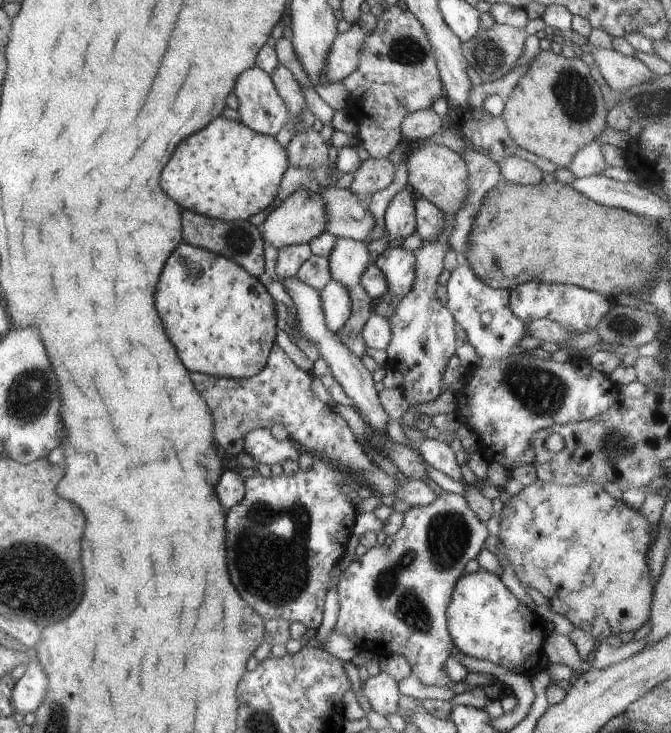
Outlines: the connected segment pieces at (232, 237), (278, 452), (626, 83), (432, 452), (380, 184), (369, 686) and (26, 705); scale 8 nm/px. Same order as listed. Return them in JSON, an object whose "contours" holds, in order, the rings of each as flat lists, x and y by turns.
{"contours":[[[182,210,182,242,199,247,236,262,248,275,260,279,265,275,265,253,262,236,248,221,222,221,196,212]],[[257,429,250,432,244,440,242,451,250,455,254,461,267,464,272,467,274,464,282,465,286,460,298,458,302,450,291,438,278,440,272,436,270,429]],[[587,44,586,51,592,55,611,92,622,92,647,83,655,75,636,57,624,56,613,49,600,49]],[[424,439,416,444,422,458,431,466,432,473,438,470,454,481,464,482,461,468,456,461,454,450,442,440]],[[370,158,362,162,360,168,354,172,354,180,350,186,351,192,369,200,370,196,392,184,397,167,389,159,384,158]],[[380,672,378,676,369,677,364,682,364,694,372,705,372,711,386,717,399,711,400,692,398,683,392,676]],[[34,650,28,651,29,663,26,673,15,682,12,703,17,712,35,712,41,705,48,686,48,678]]]}

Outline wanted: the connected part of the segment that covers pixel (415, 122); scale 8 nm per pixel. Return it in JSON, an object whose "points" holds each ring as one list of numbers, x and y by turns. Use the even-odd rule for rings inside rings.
{"points":[[430,108,409,113,403,119,402,132,404,138,411,142,422,142,431,139,448,125,446,118,439,116]]}

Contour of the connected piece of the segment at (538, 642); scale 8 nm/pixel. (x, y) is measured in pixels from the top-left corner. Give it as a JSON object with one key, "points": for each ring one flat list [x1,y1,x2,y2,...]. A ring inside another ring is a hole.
{"points":[[487,571,464,574,458,580,446,617,450,637,459,652,489,660,508,672,524,667,532,656,542,654,548,636,546,617,520,604,500,576]]}

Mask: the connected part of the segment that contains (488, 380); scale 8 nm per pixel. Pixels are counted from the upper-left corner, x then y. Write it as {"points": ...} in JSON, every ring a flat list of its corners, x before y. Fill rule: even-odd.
{"points":[[461,260,459,266,454,268,450,273,451,276,446,282,446,292,448,293,448,300,446,300,447,308,453,313,454,319,456,320,457,327,466,332,468,337,468,343,474,347,474,350,478,354,478,362,475,365,472,365,468,369,468,376,466,376,466,384,462,386,461,390,454,392,456,400,456,409,455,412,460,420,460,422,467,426,468,429,473,430,478,435,478,446,477,450,485,457,486,461,491,464,494,461,501,463,506,467,508,471,512,471,516,468,519,468,523,465,530,465,535,462,535,453,534,448,531,448,531,440,542,430,548,430,556,425,566,425,569,423,578,423,581,421,586,421,587,419,592,419,594,416,602,414,612,407,612,404,617,403,621,397,619,395,620,388,619,386,614,385,609,379,608,375,605,373,595,370,586,360,581,358,572,357,562,364,562,362,555,362,552,359,542,356,542,354,531,357,527,352,520,346,520,342,525,338,527,334,527,324,525,321,522,321,520,317,514,315,511,310,510,305,510,296,511,292,508,289,494,289,485,284,478,276,476,275,475,269,464,260]]}

